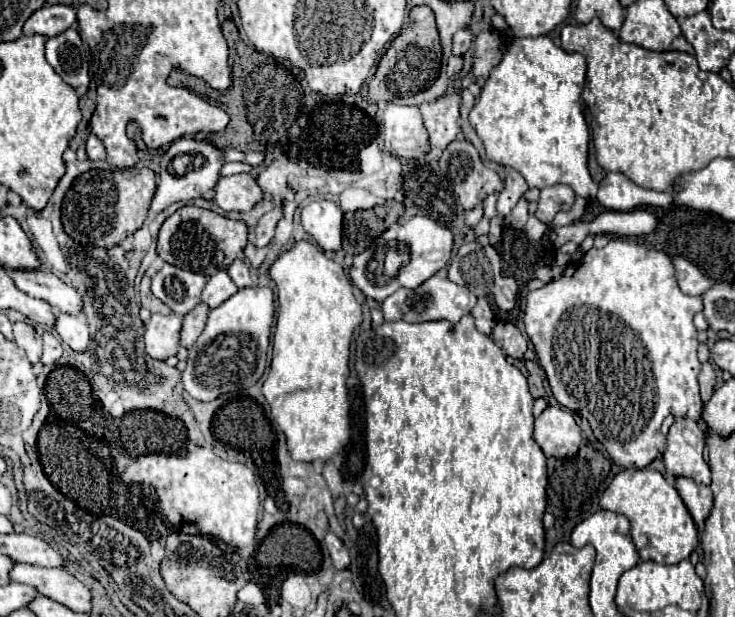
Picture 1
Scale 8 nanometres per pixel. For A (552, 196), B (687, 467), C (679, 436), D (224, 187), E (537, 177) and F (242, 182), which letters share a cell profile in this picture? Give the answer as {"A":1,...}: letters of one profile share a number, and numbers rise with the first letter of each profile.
{"A":1,"B":2,"C":2,"D":3,"E":4,"F":3}

